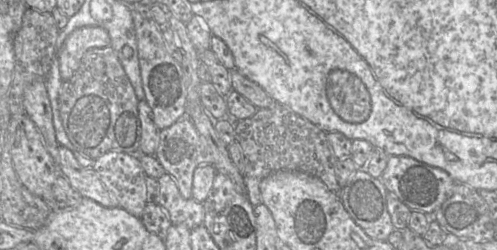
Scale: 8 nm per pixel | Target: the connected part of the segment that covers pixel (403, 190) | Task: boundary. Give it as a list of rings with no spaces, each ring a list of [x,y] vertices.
[[[389,156],[381,180],[388,192],[393,193],[411,211],[416,210],[432,216],[447,199],[455,180],[443,169],[428,165],[409,156]]]

